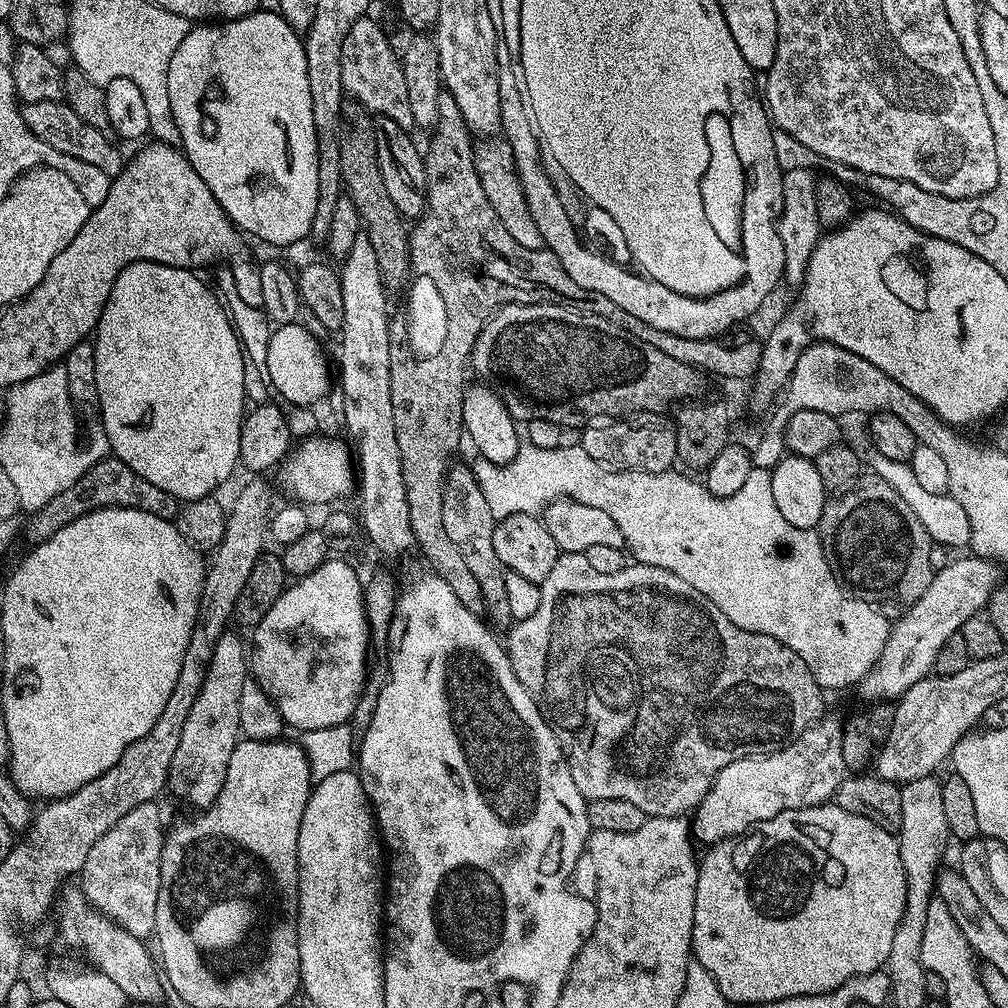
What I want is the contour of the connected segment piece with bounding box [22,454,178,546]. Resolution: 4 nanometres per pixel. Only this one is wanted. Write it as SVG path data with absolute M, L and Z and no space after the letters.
M107 455L103 460L89 463L86 474L74 482L67 490L62 490L55 498L50 498L46 506L42 506L36 512L27 517L28 525L23 525L22 536L29 540L29 545L35 546L46 542L50 534L58 534L62 526L74 522L74 518L82 518L82 514L90 514L99 508L133 508L134 510L146 510L146 514L154 514L163 520L175 521L178 511L178 501L175 496L166 494L166 490L158 490L146 478L136 476L126 462L122 462L117 456Z

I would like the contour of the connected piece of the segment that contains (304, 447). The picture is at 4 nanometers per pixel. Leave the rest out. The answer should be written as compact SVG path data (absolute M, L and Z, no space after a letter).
M315 434L301 439L284 457L279 469L281 486L292 495L290 497L308 506L328 504L331 500L340 500L343 496L350 495L351 492L353 495L358 484L358 476L354 471L354 456L349 445L347 448L342 441L322 435Z

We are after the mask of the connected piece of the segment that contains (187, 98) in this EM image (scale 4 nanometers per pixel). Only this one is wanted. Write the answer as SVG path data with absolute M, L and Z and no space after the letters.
M257 10L249 16L239 16L236 20L224 23L204 22L199 26L189 27L186 38L182 38L178 50L174 50L174 58L170 58L168 89L170 90L170 110L174 110L174 122L178 122L179 147L188 157L190 166L198 170L198 178L202 178L202 182L210 186L210 194L218 198L222 210L241 233L249 237L257 236L284 250L288 248L287 244L296 244L304 235L307 237L311 233L311 223L314 222L318 205L318 138L315 137L314 107L310 96L304 40L301 33L295 32L284 21L279 11L264 11Z

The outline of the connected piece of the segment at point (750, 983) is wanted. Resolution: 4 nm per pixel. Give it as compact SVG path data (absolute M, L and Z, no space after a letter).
M835 802L813 808L786 810L774 818L754 824L743 836L719 840L703 853L696 874L696 909L692 927L692 954L695 960L718 982L729 1005L756 1004L762 1006L771 1000L793 1000L795 996L821 996L852 982L855 976L868 978L881 971L890 958L894 930L902 922L906 910L906 870L902 870L902 854L897 837L883 823L867 819L857 813L847 813Z

